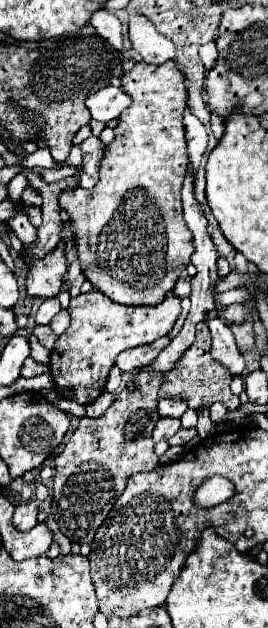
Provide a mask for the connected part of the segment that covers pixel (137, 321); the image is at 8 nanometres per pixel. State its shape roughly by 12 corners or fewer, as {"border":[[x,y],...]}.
{"border":[[180,299],[70,301],[50,355],[56,389],[90,405],[120,351],[168,335]]}

